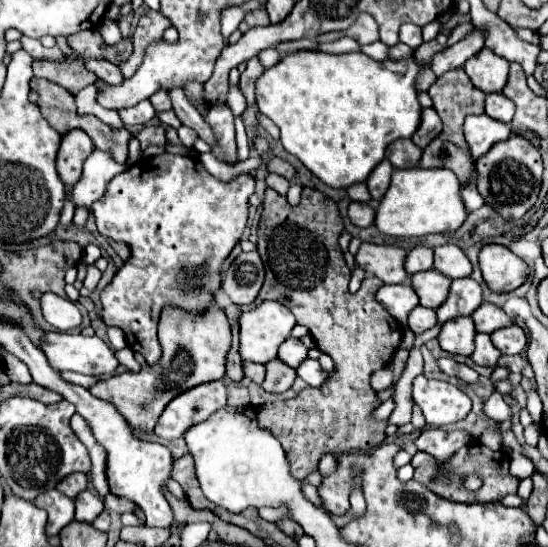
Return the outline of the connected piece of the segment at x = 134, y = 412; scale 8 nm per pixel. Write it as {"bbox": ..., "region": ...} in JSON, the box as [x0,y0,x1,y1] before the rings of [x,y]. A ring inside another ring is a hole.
{"bbox":[89,306,231,434],"region":[[[211,306],[205,314],[191,316],[181,308],[165,308],[159,320],[159,344],[163,348],[157,364],[145,364],[141,372],[123,372],[107,380],[99,380],[89,392],[111,402],[133,430],[151,434],[165,406],[181,392],[225,376],[225,358],[231,348],[231,330],[221,308]]]}

